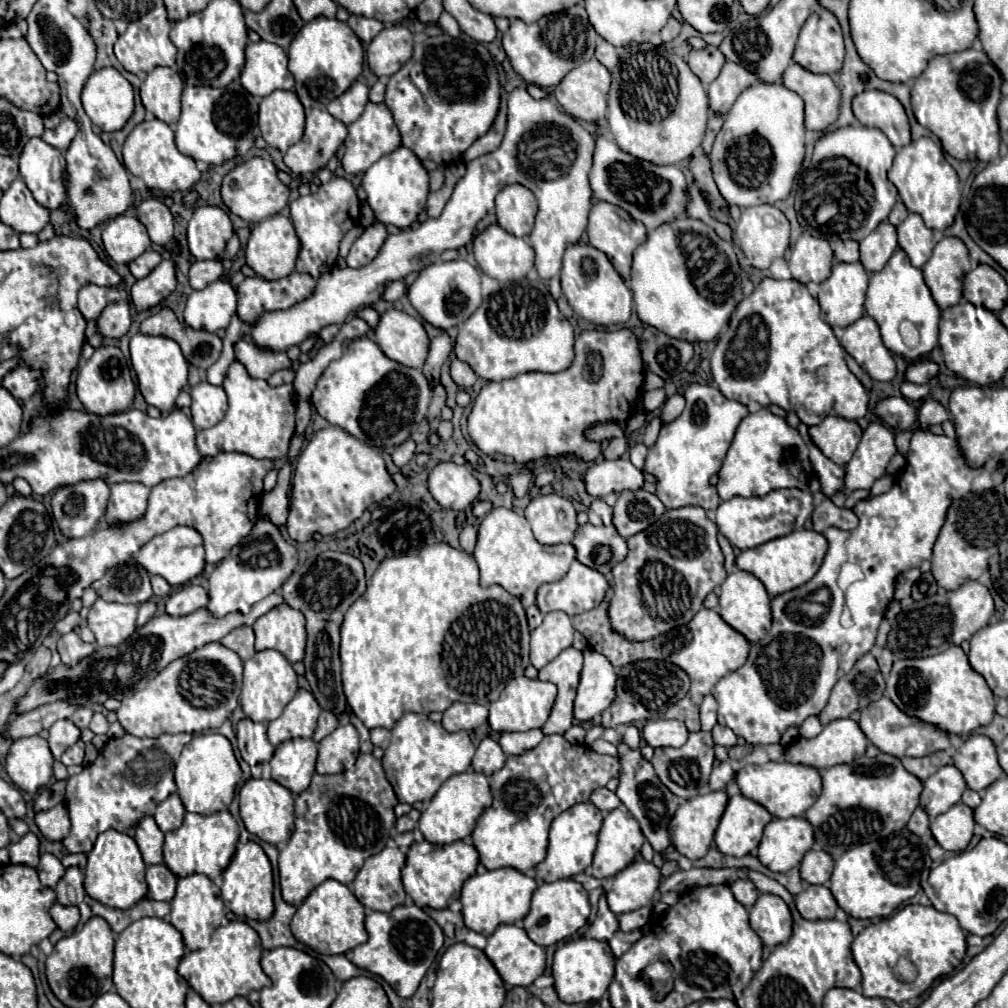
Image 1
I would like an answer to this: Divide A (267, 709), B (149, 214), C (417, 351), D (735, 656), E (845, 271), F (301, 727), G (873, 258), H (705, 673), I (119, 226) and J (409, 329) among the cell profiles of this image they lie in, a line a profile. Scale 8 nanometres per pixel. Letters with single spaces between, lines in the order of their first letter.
A
B
C J
D H
E
F
G
I

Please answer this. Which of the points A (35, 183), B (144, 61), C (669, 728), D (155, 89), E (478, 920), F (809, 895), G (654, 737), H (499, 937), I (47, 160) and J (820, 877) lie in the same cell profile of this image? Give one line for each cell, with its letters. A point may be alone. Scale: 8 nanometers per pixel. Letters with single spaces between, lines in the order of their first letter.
A I
B
C G
D
E
F
H
J

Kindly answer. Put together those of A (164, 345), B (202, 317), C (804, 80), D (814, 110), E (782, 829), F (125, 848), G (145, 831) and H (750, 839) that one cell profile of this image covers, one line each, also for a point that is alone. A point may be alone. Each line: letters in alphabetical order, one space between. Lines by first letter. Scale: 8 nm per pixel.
A
B
C D
E
F
G
H

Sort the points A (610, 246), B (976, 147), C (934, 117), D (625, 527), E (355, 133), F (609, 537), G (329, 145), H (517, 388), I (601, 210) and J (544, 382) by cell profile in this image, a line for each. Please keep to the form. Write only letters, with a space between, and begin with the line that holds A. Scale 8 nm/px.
A I
B C
D
E
F
G
H J

